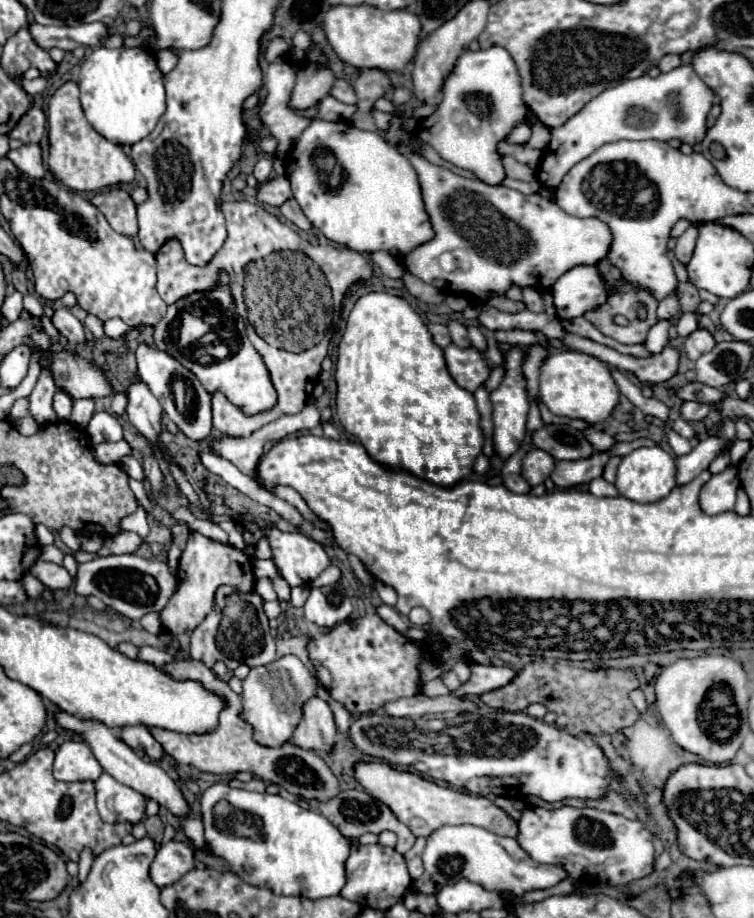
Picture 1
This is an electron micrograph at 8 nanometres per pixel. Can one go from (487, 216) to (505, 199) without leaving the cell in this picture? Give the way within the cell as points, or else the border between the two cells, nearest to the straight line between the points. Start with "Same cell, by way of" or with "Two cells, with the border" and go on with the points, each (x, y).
Same cell, by way of (486, 199)

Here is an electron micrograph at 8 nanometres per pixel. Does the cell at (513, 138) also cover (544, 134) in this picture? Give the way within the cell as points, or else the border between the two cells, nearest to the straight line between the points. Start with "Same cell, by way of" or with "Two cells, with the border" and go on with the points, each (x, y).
Two cells, with the border (527, 144), (530, 140), (530, 137), (532, 136), (531, 125)

